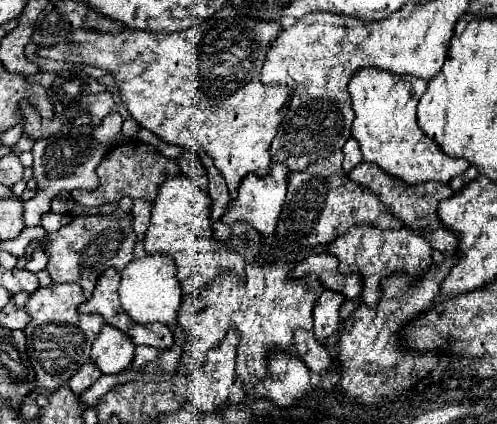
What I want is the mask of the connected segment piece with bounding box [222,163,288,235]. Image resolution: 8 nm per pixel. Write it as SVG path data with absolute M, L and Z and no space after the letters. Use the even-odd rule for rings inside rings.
M272 163L270 173L266 177L244 177L242 179L242 183L238 187L238 195L236 195L236 199L232 199L228 203L228 209L222 215L222 221L232 225L242 219L242 221L250 223L258 233L272 235L276 229L276 223L278 223L278 215L284 205L286 189L288 189L288 167L284 167L280 163Z

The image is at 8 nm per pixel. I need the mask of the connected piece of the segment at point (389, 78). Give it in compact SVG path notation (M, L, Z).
M378 67L358 69L350 83L348 93L352 97L352 109L356 119L352 123L352 135L358 139L364 161L376 163L388 175L416 185L422 181L448 183L452 177L462 175L468 169L468 161L452 157L436 145L434 139L424 135L416 121L416 105L426 91L428 81L414 75L394 75Z

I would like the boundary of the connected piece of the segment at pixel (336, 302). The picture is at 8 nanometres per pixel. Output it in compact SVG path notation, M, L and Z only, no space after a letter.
M326 289L314 307L314 335L318 341L328 339L340 329L340 307L346 301L344 295Z

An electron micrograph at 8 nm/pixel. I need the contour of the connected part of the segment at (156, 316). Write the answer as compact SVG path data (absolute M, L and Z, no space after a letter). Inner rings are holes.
M154 253L154 255L146 255L142 259L134 259L132 263L128 263L128 267L122 271L118 295L120 295L120 305L134 321L174 323L178 317L180 303L182 303L182 291L176 279L176 267L174 267L172 257Z

